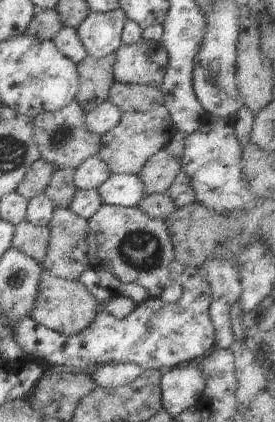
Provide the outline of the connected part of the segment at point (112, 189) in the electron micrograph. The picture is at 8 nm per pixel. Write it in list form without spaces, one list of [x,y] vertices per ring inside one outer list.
[[[111,173],[111,176],[97,188],[102,204],[137,207],[143,198],[145,187],[139,175]]]

